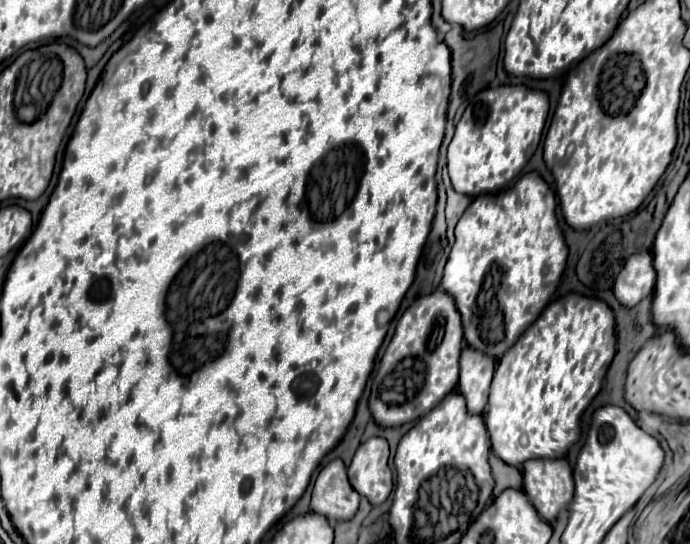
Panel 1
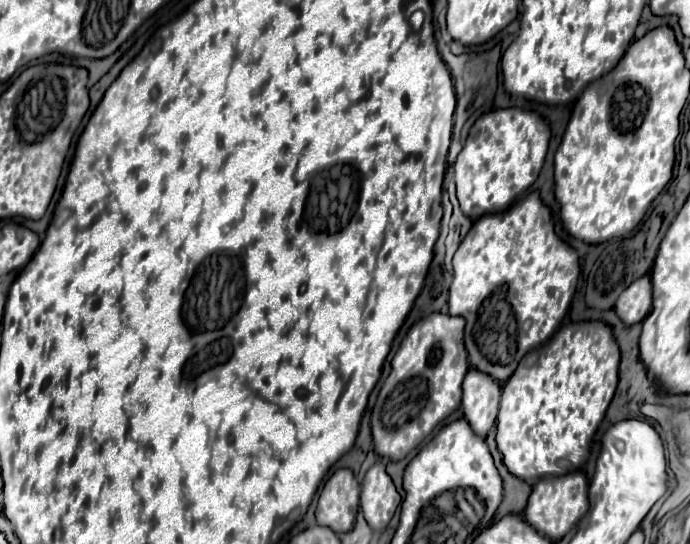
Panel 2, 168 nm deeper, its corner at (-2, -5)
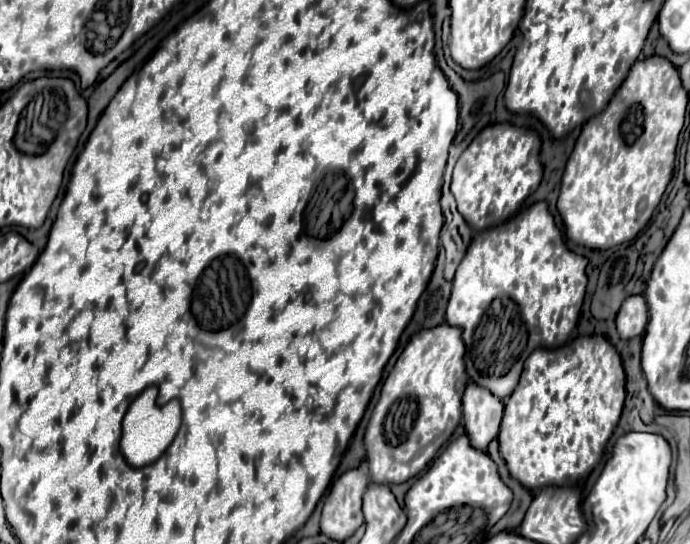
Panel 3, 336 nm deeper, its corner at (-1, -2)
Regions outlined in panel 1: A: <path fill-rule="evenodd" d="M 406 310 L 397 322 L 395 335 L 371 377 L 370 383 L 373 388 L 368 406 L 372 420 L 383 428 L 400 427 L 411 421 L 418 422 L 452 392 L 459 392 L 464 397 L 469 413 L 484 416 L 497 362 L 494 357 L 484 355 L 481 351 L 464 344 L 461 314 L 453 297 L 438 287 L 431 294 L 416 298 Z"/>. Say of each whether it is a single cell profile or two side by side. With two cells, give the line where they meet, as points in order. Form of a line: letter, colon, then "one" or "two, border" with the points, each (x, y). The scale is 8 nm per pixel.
A: two, border (465, 345), (459, 356), (459, 376), (456, 391)

